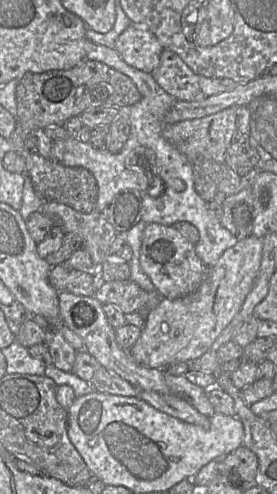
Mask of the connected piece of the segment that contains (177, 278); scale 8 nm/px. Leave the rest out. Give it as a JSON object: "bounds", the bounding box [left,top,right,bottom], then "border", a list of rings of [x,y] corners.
{"bounds":[140,224,209,299],"border":[[[147,224],[140,249],[140,265],[157,292],[164,298],[177,299],[197,290],[205,280],[209,267],[195,252],[195,245],[172,226]]]}

